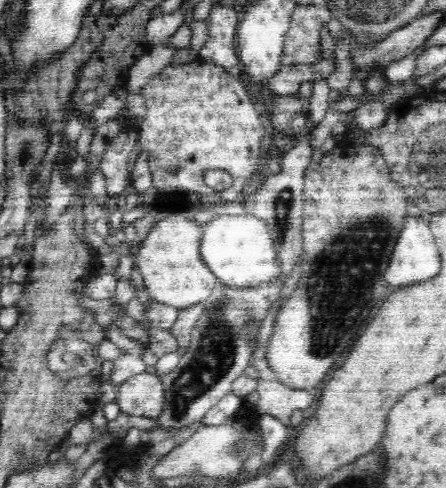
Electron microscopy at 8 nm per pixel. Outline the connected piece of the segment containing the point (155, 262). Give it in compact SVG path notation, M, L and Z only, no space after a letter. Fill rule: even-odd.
M181 210L159 217L143 243L132 247L134 268L143 276L143 288L155 301L179 310L203 303L211 295L215 283L219 283L201 257L204 227L199 227L191 217L192 214Z

